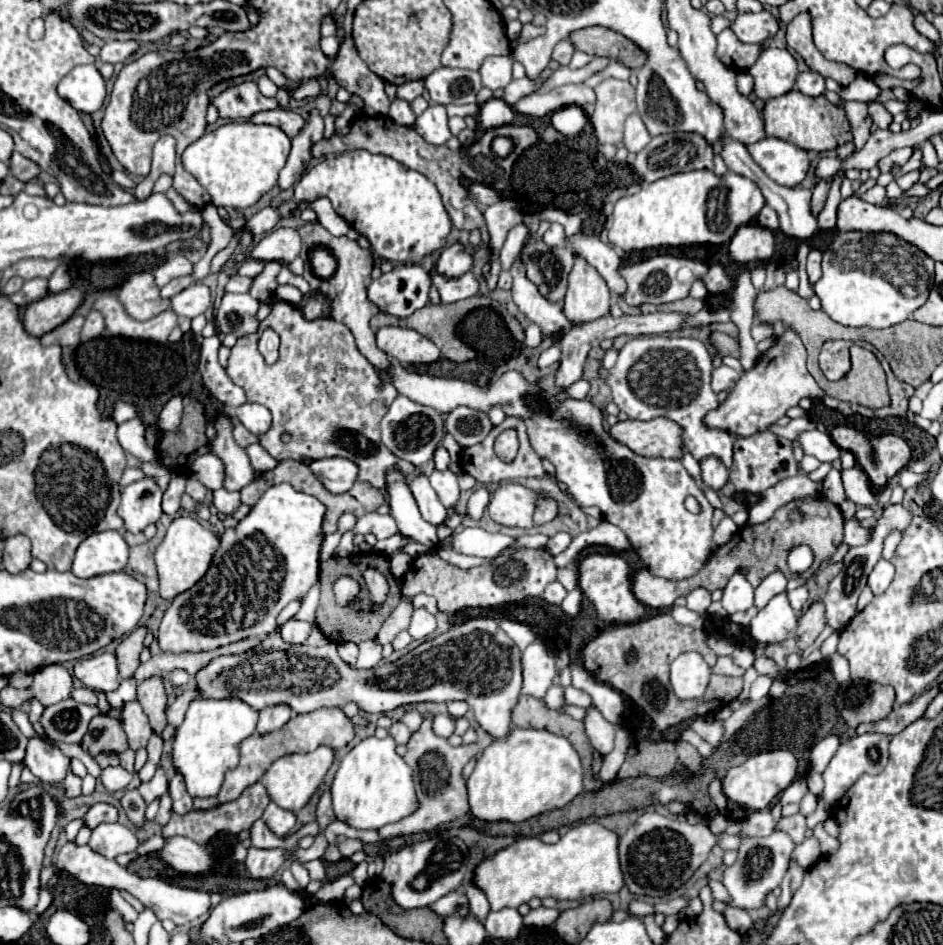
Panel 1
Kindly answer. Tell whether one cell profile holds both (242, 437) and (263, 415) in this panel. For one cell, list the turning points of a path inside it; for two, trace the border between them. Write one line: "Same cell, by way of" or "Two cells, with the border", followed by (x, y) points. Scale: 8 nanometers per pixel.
Two cells, with the border (234, 420), (240, 421), (248, 430), (250, 430), (250, 432), (253, 432), (256, 436), (259, 437)

